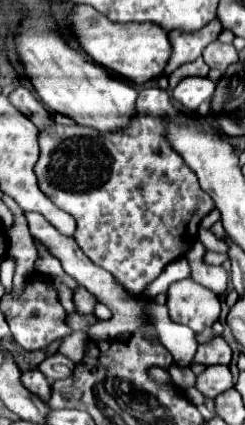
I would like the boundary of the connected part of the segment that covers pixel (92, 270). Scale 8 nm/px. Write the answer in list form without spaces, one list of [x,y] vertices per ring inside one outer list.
[[[25,213],[25,215],[27,215],[27,223],[29,223],[31,235],[37,237],[37,239],[51,251],[51,255],[55,255],[55,257],[61,261],[65,273],[67,273],[69,277],[73,277],[81,287],[85,287],[99,303],[103,303],[103,305],[107,305],[107,307],[111,309],[111,313],[113,313],[111,319],[89,327],[89,331],[87,331],[89,339],[93,339],[93,341],[99,341],[99,339],[115,339],[119,333],[135,333],[135,331],[143,329],[143,333],[145,333],[149,339],[157,341],[155,327],[151,325],[149,315],[145,313],[143,305],[141,305],[139,301],[135,301],[133,297],[129,297],[129,295],[115,283],[115,279],[113,279],[113,275],[109,275],[109,271],[105,271],[105,269],[93,265],[91,259],[85,257],[85,253],[77,247],[75,239],[71,239],[71,237],[67,237],[67,235],[61,235],[43,215],[37,215],[37,213]]]

